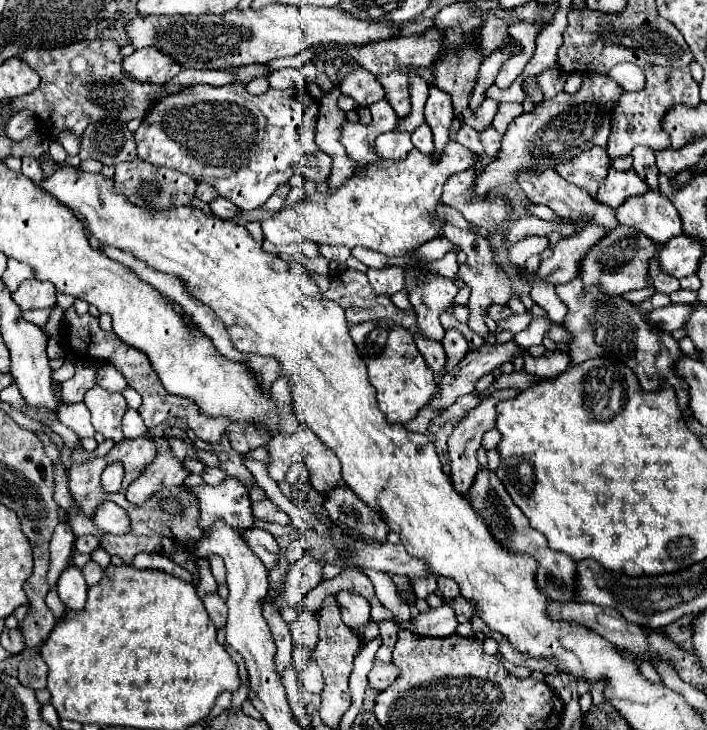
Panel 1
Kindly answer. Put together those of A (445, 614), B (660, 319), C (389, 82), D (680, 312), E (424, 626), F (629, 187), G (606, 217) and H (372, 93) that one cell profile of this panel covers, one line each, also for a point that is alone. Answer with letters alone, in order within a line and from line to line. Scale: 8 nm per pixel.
A E
B D
C
F
G
H

